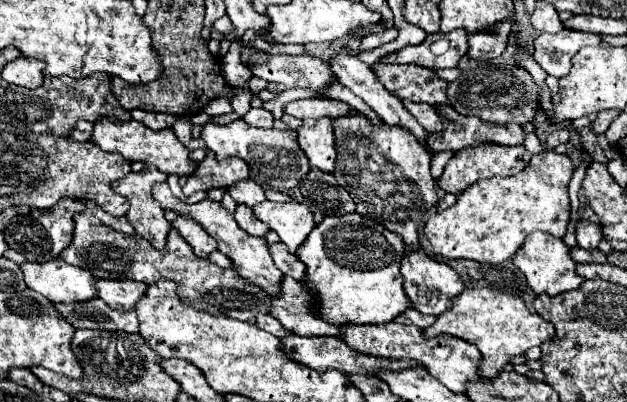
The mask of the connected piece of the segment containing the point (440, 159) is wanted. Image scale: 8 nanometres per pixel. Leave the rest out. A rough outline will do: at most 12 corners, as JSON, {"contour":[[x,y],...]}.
{"contour":[[451,151],[435,154],[431,160],[431,174],[438,180],[447,162]]}

